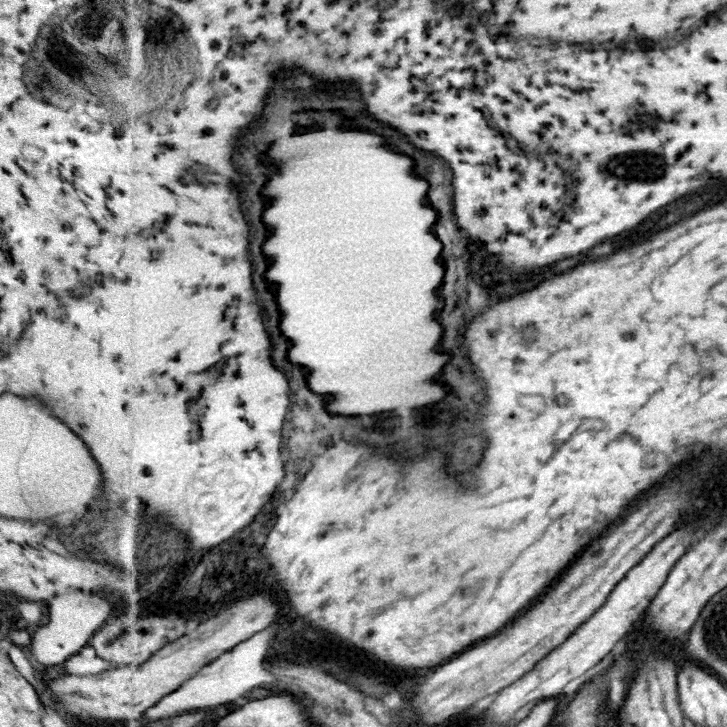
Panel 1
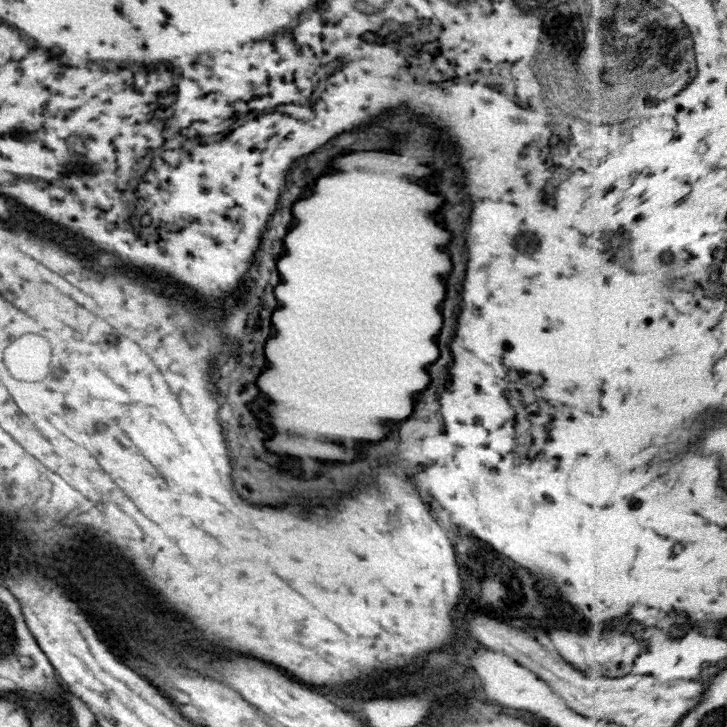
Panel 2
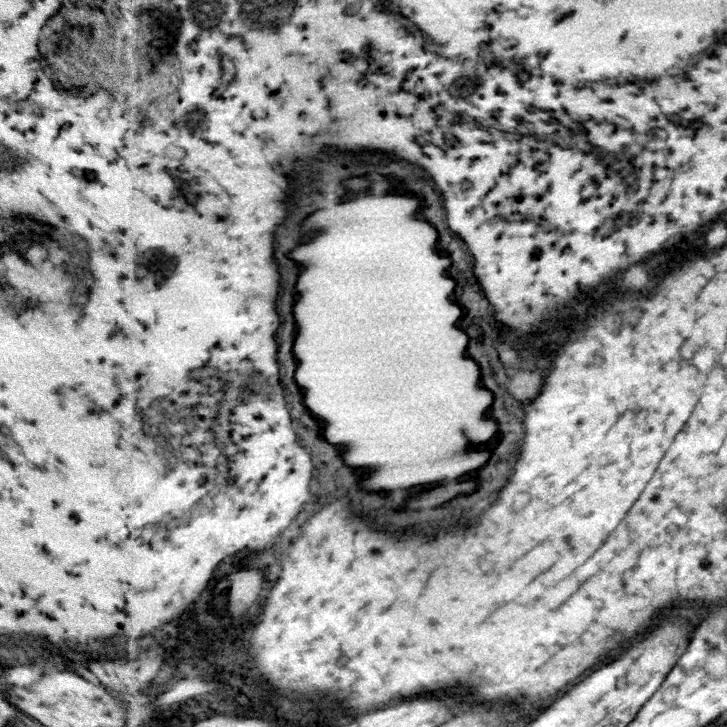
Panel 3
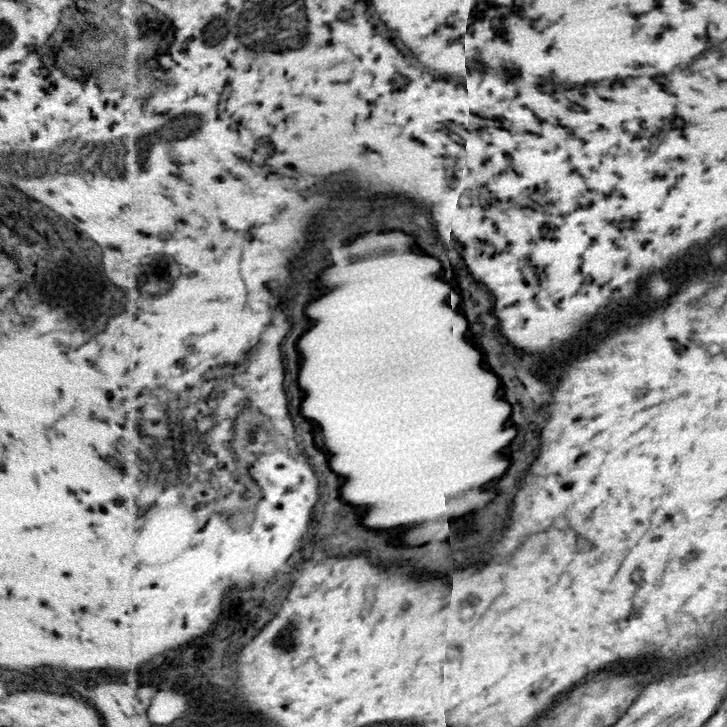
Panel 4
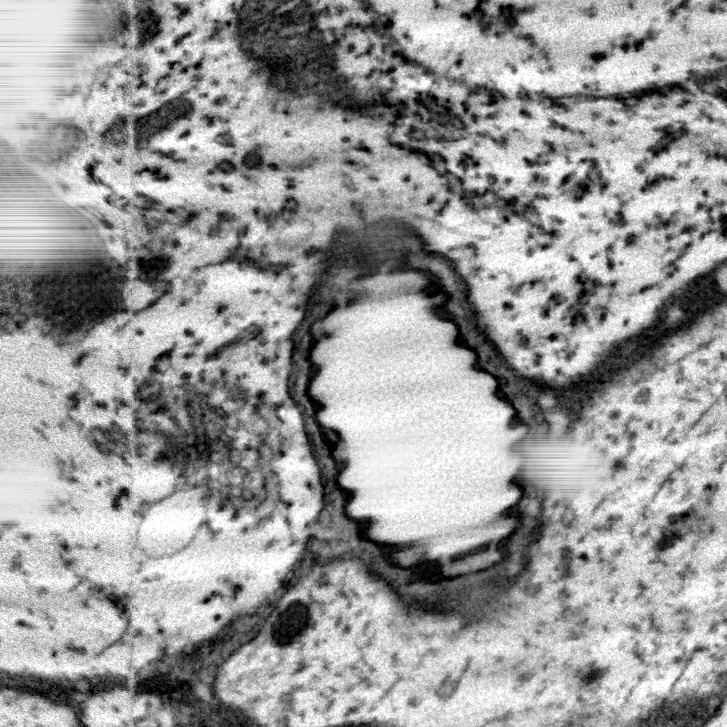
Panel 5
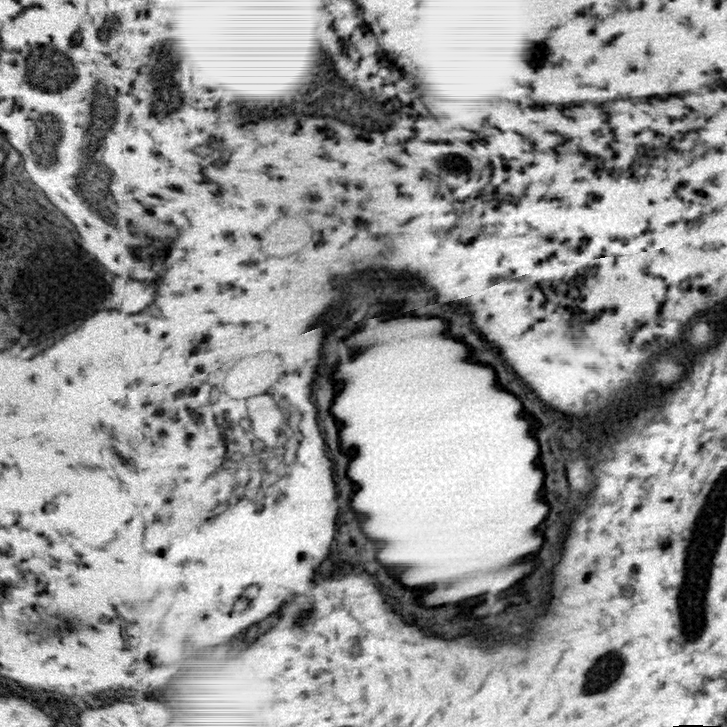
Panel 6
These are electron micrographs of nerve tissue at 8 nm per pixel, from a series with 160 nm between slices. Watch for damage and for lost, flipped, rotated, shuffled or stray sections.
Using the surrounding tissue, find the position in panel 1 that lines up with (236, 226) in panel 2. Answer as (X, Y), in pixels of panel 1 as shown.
(490, 226)

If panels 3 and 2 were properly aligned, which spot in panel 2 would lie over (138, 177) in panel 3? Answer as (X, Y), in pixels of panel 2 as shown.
(588, 177)

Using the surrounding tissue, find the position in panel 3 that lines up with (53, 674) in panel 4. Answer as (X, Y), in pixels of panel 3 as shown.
(53, 665)

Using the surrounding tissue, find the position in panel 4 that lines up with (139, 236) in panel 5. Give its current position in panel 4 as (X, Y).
(139, 245)

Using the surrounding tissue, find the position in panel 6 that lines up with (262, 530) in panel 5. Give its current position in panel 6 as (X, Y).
(270, 527)

